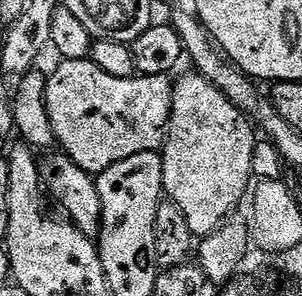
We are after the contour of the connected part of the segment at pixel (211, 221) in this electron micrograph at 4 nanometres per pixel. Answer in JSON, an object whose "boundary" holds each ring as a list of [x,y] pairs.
{"boundary":[[[197,71],[189,72],[185,77],[175,78],[172,87],[172,114],[162,146],[164,192],[167,200],[182,207],[182,215],[186,215],[190,231],[197,238],[203,239],[237,212],[236,204],[243,199],[244,192],[245,197],[249,192],[248,180],[253,180],[254,177],[252,156],[258,142],[258,133],[253,122],[236,109],[221,89]]]}

